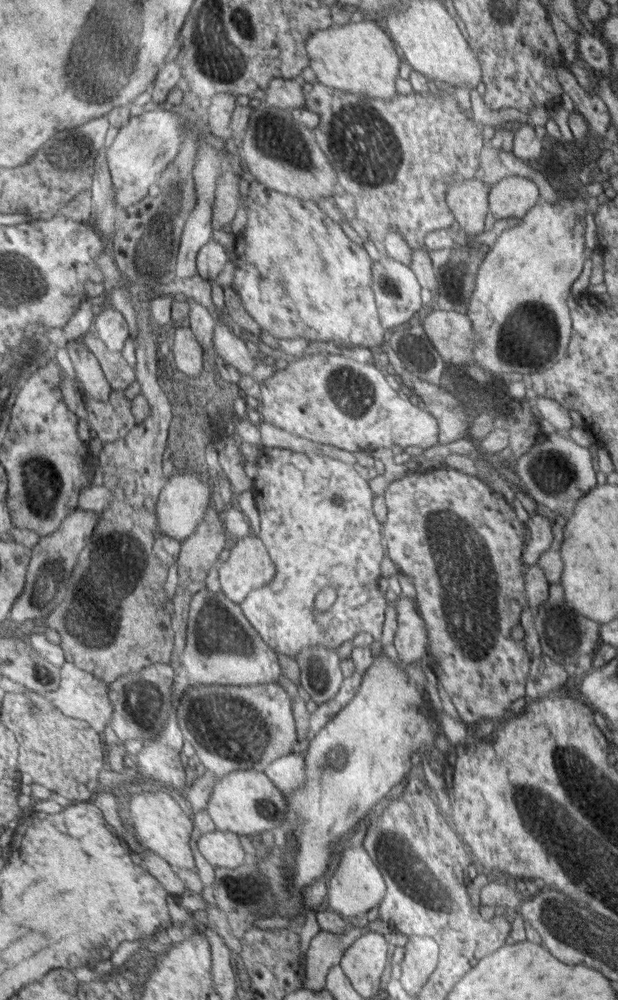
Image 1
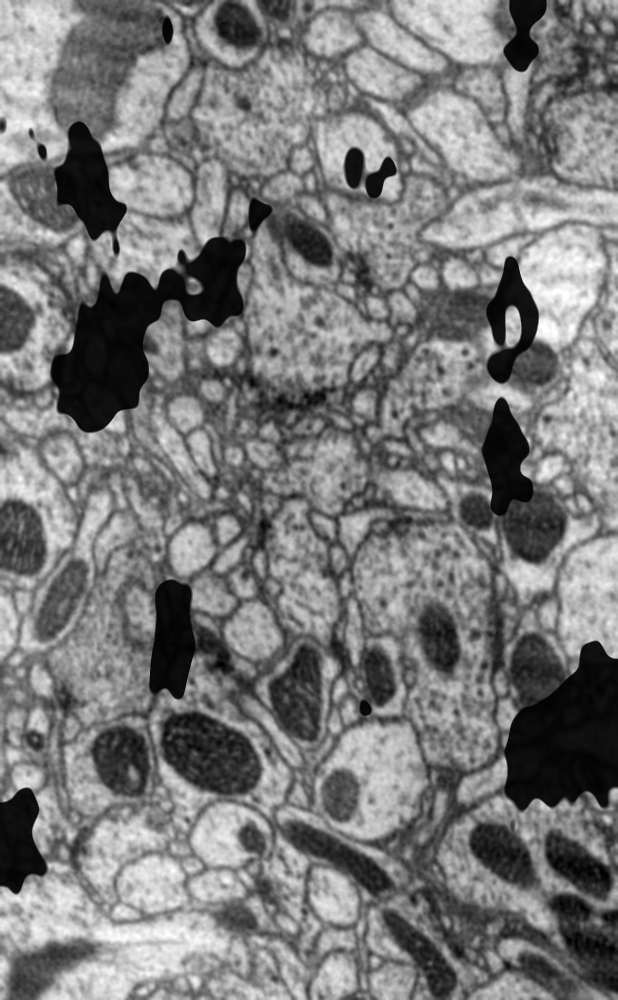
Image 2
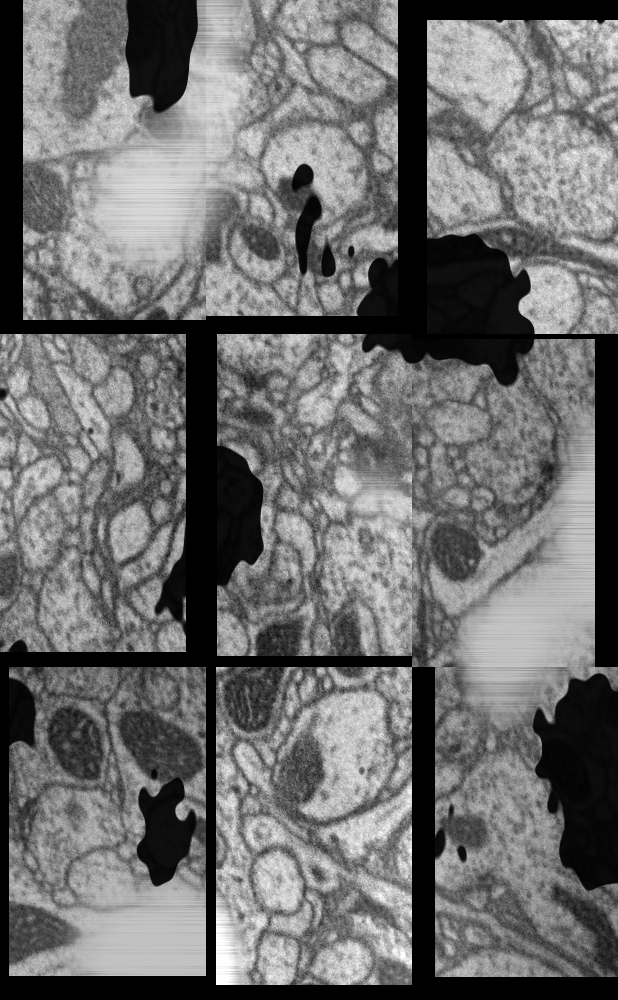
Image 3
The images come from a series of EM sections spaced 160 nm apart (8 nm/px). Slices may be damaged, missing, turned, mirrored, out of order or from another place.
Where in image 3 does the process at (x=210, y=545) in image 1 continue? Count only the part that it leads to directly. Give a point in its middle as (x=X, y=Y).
(x=151, y=600)

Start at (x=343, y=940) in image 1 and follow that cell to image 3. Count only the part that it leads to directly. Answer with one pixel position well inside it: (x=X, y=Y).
(x=298, y=925)

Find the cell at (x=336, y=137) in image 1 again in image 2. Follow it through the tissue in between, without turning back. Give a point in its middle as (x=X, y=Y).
(x=382, y=237)

